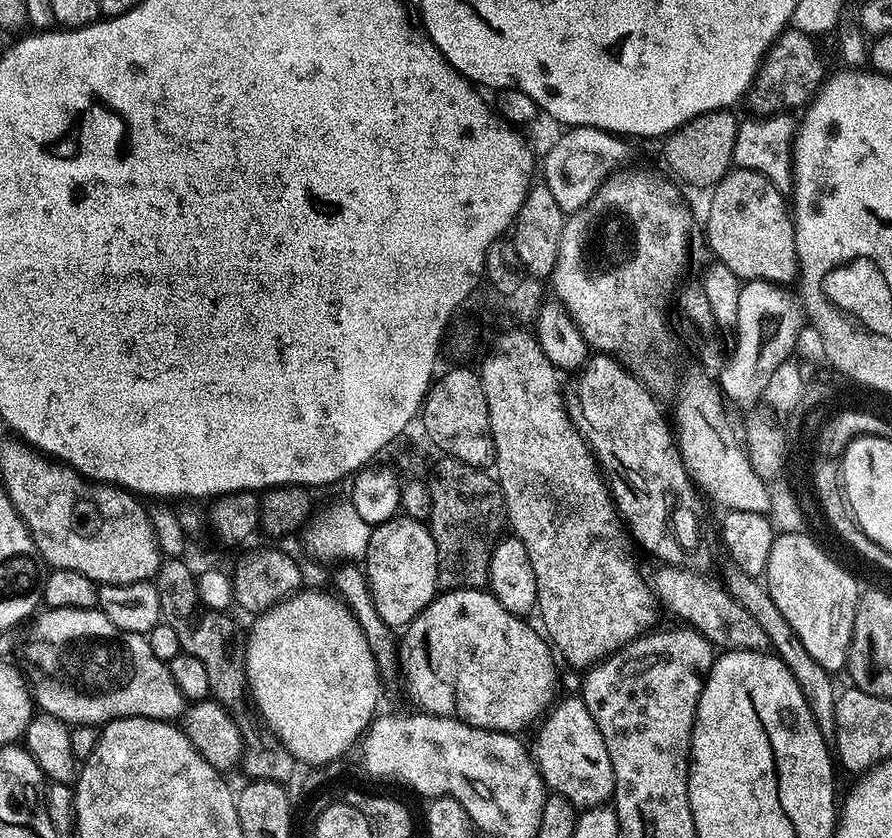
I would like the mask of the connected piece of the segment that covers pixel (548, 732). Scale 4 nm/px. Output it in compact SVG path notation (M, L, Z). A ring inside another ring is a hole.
M579 695L559 700L547 709L546 715L539 721L536 745L530 748L536 769L540 771L545 789L566 798L577 809L603 805L613 798L616 791L614 766L610 766L606 742L602 742L602 734L598 734L598 726L594 726L594 718L590 718L590 710L586 710Z

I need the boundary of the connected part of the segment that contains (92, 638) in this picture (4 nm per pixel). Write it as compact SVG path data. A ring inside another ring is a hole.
M99 607L48 608L41 611L31 624L28 641L24 644L22 668L26 673L35 707L43 715L58 718L69 726L103 726L111 720L122 718L176 722L183 717L186 711L184 695L174 684L174 678L170 678L167 663L159 660L150 651L147 635L118 630L118 626L114 626L114 622L110 622L110 618L106 618L106 614L101 612Z

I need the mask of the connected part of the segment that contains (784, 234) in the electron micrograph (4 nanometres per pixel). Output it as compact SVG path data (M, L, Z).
M733 167L727 172L723 178L717 182L711 189L710 195L712 197L708 200L708 221L704 224L704 236L708 239L708 248L717 256L718 259L724 263L723 267L730 271L741 282L750 280L765 280L770 284L777 286L787 286L791 280L795 281L800 275L800 263L798 262L798 250L796 249L796 226L794 223L793 213L790 211L789 201L786 199L785 193L779 192L772 182L762 174L758 174L749 168Z

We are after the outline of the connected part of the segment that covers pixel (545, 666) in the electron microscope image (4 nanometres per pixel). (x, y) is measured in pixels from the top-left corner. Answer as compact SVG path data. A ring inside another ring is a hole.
M484 588L441 591L408 623L401 635L404 637L398 640L400 672L404 675L409 698L420 707L417 709L421 713L451 716L471 728L485 728L491 732L516 734L531 720L539 721L557 695L556 666L552 662L554 652L539 631L536 633L524 623L528 622L510 614L510 610L506 610L506 606L502 606L502 602L498 602L498 598Z

